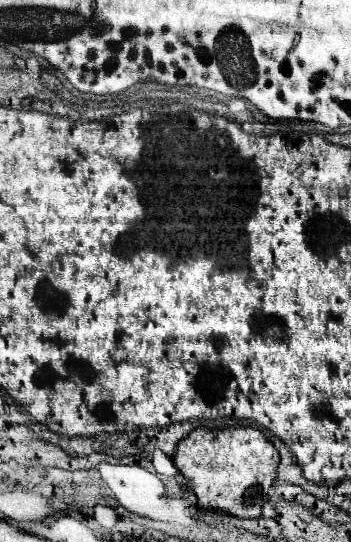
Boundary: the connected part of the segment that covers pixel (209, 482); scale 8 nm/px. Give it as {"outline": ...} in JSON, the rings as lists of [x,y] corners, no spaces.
{"outline":[[[226,427],[210,431],[194,429],[178,443],[174,463],[188,477],[188,487],[198,497],[200,509],[220,509],[236,517],[260,517],[262,503],[276,479],[280,455],[270,439],[254,427]]]}

